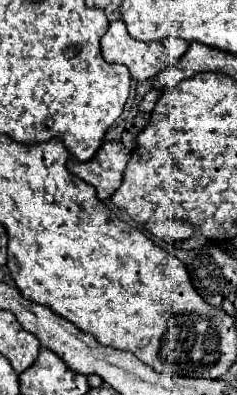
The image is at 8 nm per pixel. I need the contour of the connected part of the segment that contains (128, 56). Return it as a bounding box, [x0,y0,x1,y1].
[101,21,189,81]

